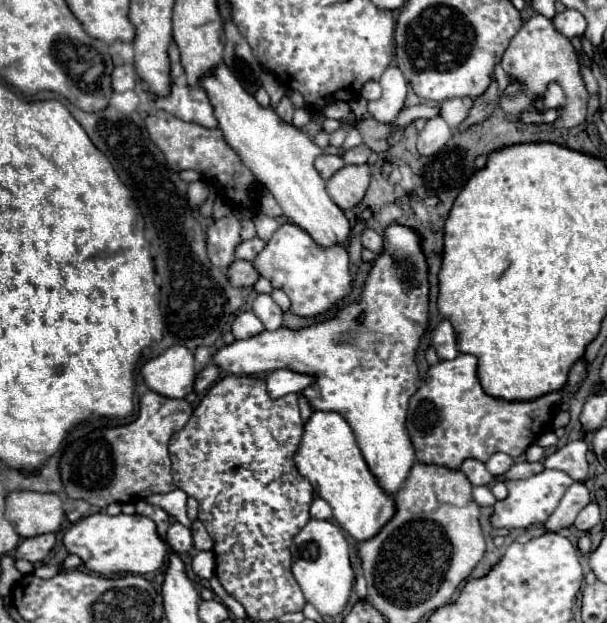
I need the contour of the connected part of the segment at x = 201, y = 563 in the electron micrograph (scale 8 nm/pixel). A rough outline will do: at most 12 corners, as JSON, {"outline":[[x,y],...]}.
{"outline":[[215,554],[193,556],[193,572],[209,580],[215,570]]}

